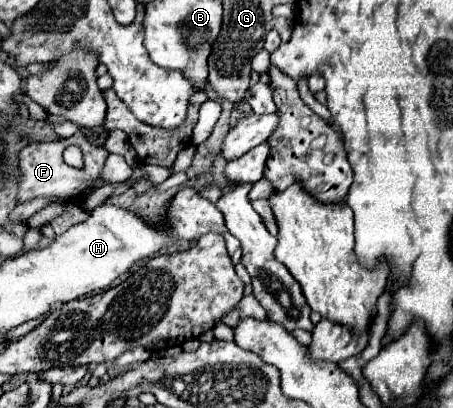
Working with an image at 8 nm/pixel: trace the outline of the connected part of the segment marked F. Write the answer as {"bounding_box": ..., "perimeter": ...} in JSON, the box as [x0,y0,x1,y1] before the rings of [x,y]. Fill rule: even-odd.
{"bounding_box":[19,134,109,202],"perimeter":[[[73,134],[67,140],[44,141],[43,144],[31,144],[27,148],[23,148],[19,152],[19,168],[23,174],[21,184],[19,184],[19,202],[27,202],[37,196],[63,196],[63,198],[67,198],[69,194],[77,192],[79,186],[89,184],[99,178],[107,156],[109,156],[109,152],[105,148],[97,148],[97,146],[89,144],[89,140],[83,134]],[[71,144],[81,146],[83,162],[85,162],[83,170],[71,168],[69,164],[63,162],[63,150]]]}

